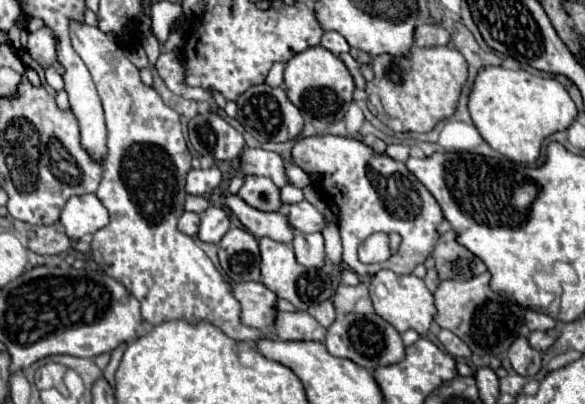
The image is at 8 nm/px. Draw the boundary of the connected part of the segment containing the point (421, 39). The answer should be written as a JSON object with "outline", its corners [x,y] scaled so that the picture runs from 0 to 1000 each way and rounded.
{"outline":[[[715,59],[708,69],[711,114],[759,114],[769,104],[769,84],[749,59]]]}

